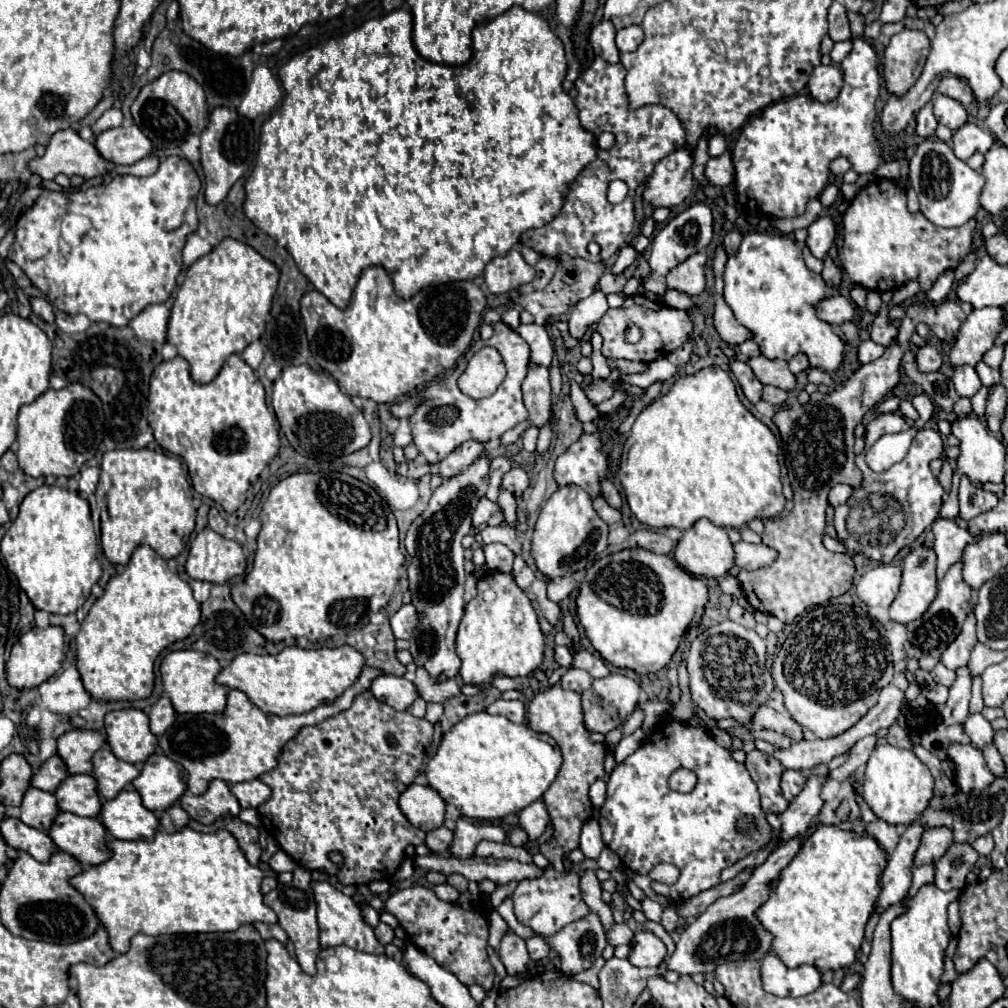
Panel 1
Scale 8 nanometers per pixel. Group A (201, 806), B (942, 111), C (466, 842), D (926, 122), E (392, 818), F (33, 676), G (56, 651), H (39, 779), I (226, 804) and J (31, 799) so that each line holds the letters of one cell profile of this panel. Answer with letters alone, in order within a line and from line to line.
A I
B
C
D
E
F G
H
J

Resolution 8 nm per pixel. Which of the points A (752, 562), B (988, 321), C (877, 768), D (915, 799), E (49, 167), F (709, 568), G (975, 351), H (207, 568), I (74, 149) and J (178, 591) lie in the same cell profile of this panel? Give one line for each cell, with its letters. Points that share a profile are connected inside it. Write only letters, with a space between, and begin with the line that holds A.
A
B G
C D
E I
F
H
J

